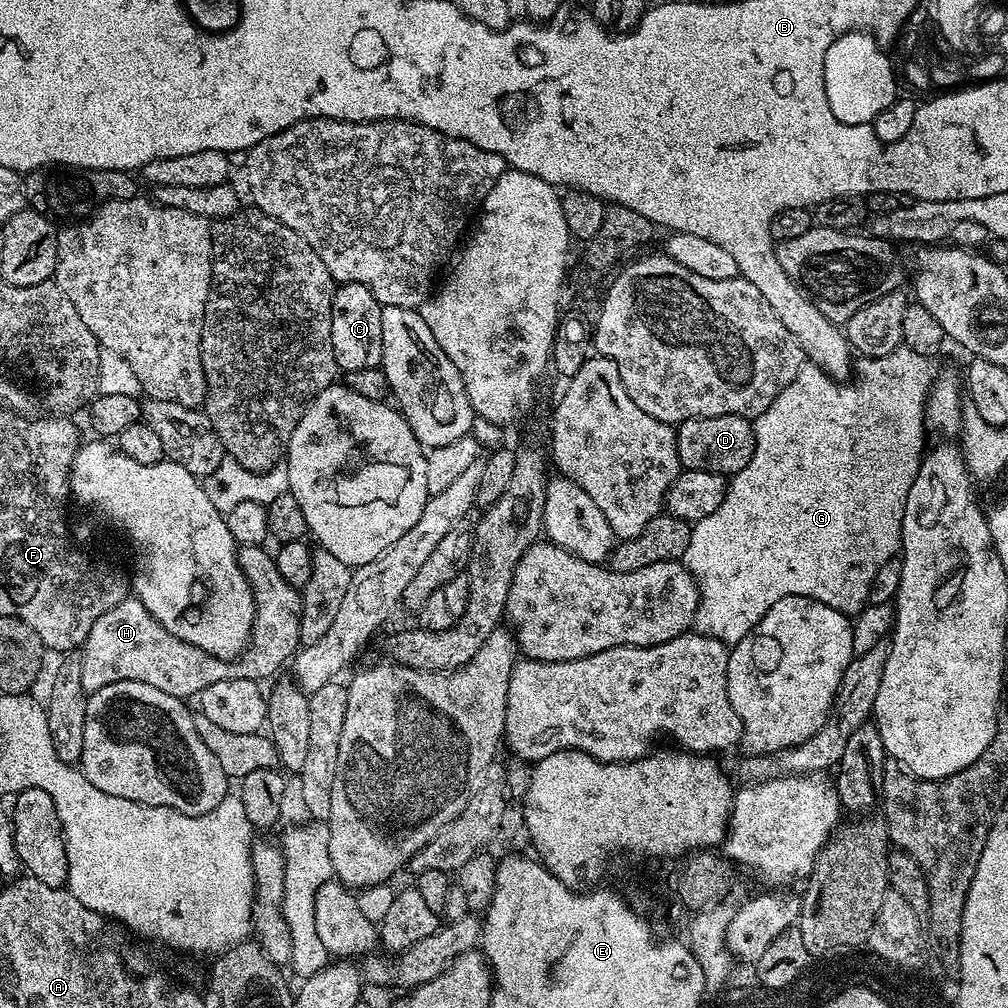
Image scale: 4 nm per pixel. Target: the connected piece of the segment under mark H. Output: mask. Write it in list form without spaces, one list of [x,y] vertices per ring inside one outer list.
[[[241,547],[238,555],[240,569],[246,574],[252,595],[256,597],[256,621],[252,627],[252,638],[243,656],[239,657],[240,672],[232,669],[226,660],[219,660],[190,642],[174,638],[157,622],[154,614],[142,606],[135,598],[126,598],[118,602],[90,629],[87,640],[79,653],[82,662],[82,686],[91,694],[110,686],[114,682],[146,682],[146,686],[155,686],[157,690],[166,690],[166,694],[181,698],[199,697],[206,686],[223,680],[255,680],[264,682],[280,667],[287,665],[301,647],[300,627],[302,626],[301,589],[290,586],[282,574],[278,574],[275,555],[271,551],[263,552],[263,547]]]

